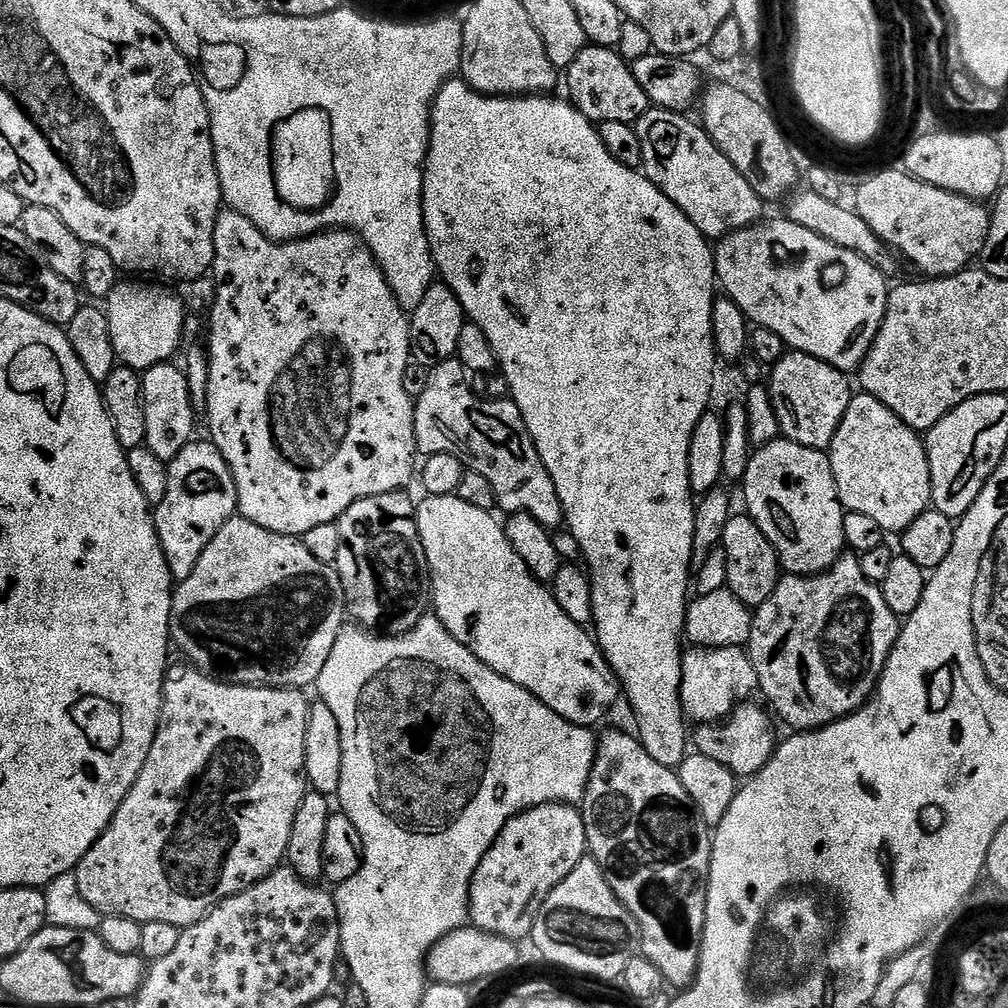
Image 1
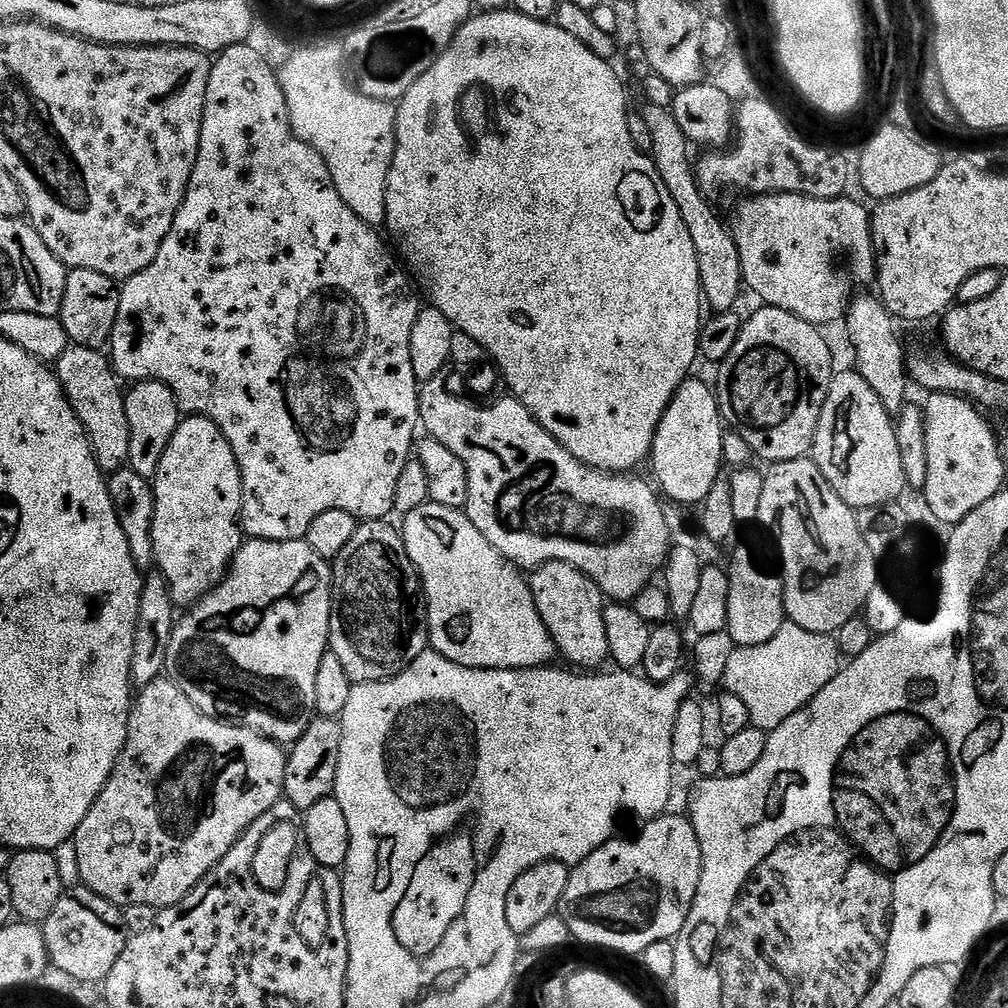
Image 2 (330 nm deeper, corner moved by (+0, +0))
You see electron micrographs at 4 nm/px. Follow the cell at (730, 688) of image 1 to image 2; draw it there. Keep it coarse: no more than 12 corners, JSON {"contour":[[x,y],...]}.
{"contour":[[786,622],[734,648],[722,688],[769,733],[841,670],[835,635]]}

